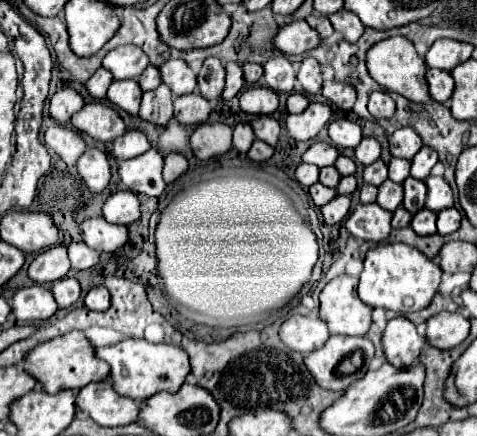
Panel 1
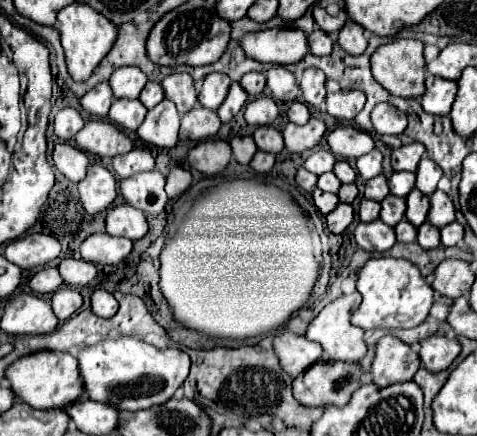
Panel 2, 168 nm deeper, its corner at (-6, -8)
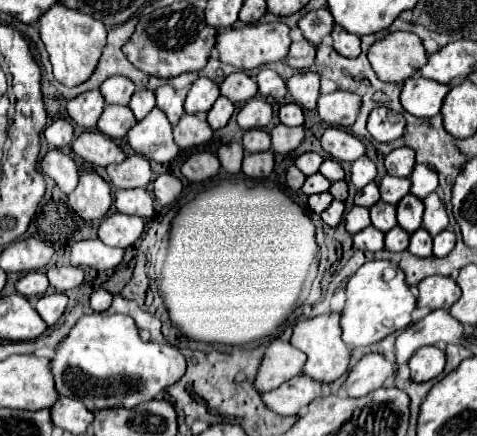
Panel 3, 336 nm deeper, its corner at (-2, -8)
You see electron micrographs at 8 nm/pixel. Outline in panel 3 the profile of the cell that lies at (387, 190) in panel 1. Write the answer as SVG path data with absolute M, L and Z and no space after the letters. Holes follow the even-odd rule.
M379 200L375 206L371 206L371 224L381 230L381 232L389 232L393 226L397 226L397 208Z

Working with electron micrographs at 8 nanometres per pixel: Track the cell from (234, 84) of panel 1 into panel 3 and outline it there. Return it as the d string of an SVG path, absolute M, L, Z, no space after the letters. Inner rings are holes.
M221 96L221 98L213 104L213 108L209 110L209 114L207 114L207 120L209 120L211 128L217 130L217 128L225 126L225 124L229 122L233 110L235 110L235 104L233 104L231 100L227 100L225 96Z

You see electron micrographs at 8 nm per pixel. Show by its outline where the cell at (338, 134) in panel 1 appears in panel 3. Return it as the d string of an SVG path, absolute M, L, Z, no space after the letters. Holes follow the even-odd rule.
M327 128L321 136L321 146L337 162L355 162L365 154L365 144L343 128Z

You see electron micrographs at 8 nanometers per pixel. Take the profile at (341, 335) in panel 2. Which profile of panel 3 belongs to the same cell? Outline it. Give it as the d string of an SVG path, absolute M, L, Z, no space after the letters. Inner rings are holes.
M339 312L331 314L319 314L309 320L299 320L293 328L291 344L307 354L307 364L303 368L303 374L321 380L321 382L333 382L341 374L347 372L349 358L351 358L351 348L341 340L341 326L339 326Z

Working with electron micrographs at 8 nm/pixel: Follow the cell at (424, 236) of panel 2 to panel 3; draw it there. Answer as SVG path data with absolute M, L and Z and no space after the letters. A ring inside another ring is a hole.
M419 228L417 232L411 234L411 242L409 242L409 252L415 254L415 256L431 256L433 254L433 242L431 242L431 234L423 228Z

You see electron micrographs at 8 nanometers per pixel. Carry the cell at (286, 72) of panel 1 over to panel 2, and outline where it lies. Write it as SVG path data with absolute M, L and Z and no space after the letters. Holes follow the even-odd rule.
M273 66L267 72L267 88L273 98L293 102L299 94L299 86L295 76L285 66Z

